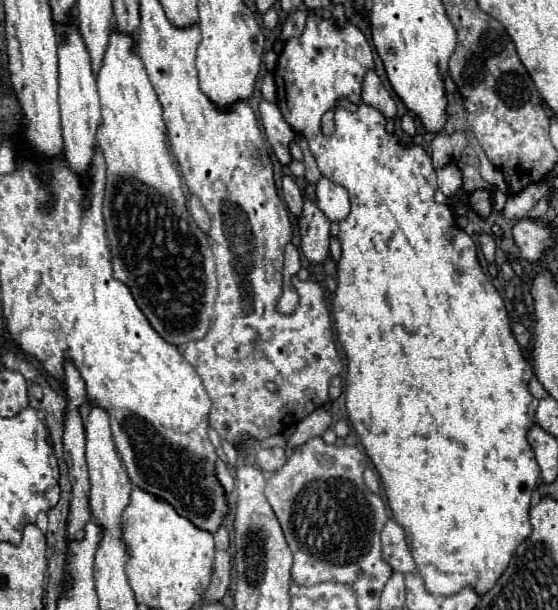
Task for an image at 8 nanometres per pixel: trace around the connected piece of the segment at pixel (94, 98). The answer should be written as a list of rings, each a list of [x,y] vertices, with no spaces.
[[[74,21],[68,23],[56,23],[56,33],[60,37],[58,45],[58,103],[60,103],[60,115],[62,115],[62,137],[64,137],[64,155],[70,165],[70,169],[78,175],[84,177],[86,181],[86,171],[88,165],[92,163],[94,155],[94,145],[96,145],[96,127],[100,125],[100,101],[98,101],[98,91],[96,91],[96,75],[92,73],[92,63],[90,63],[90,53],[86,49],[86,43],[74,25]]]

